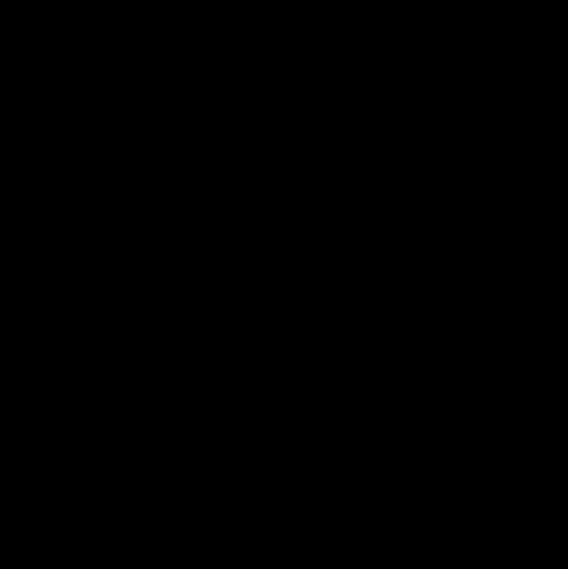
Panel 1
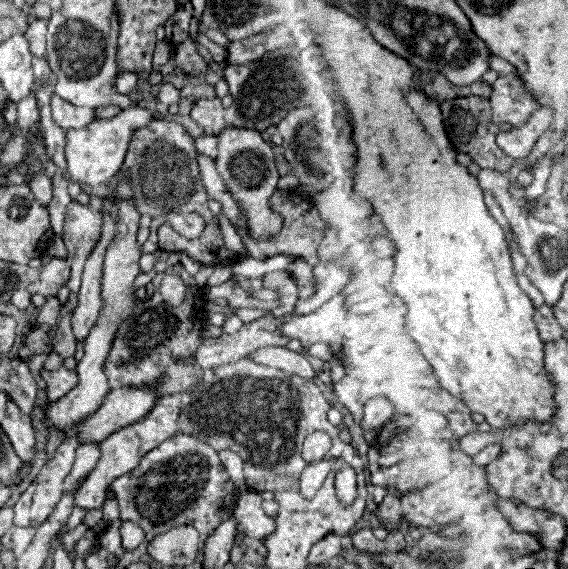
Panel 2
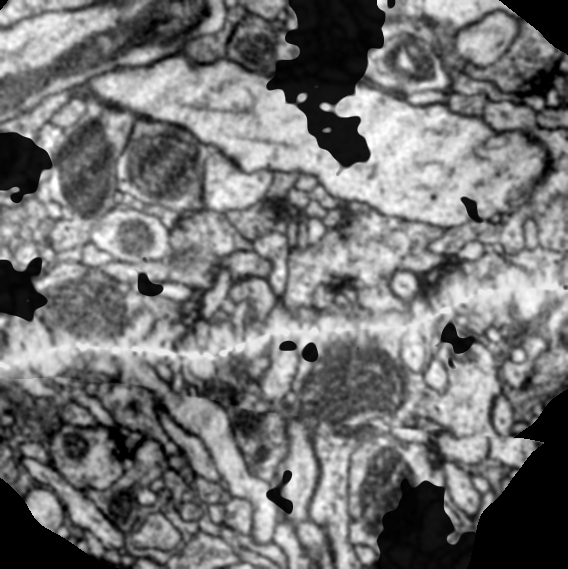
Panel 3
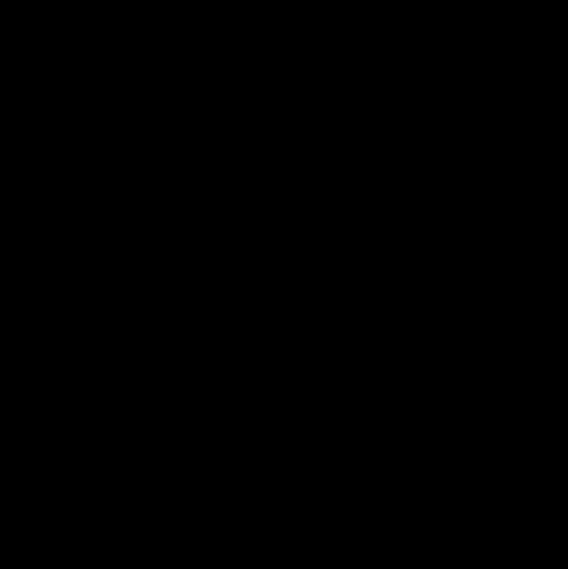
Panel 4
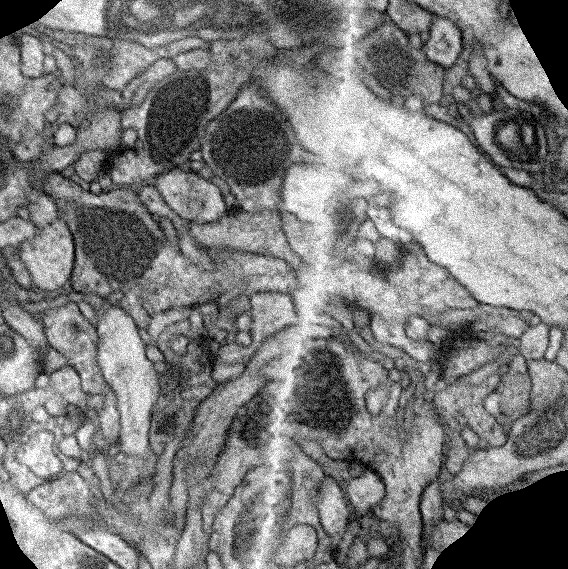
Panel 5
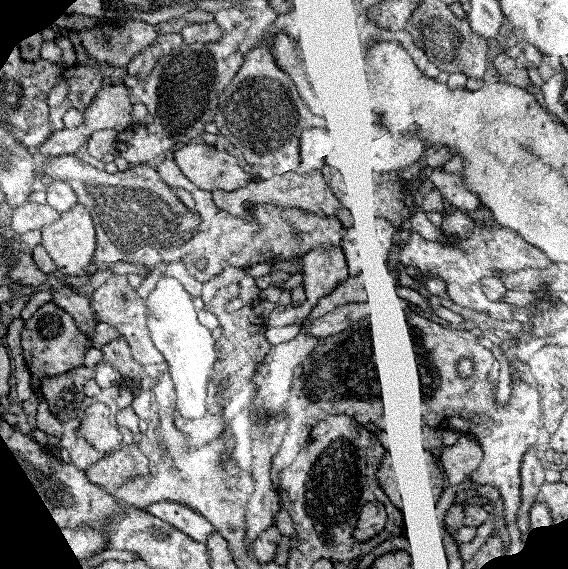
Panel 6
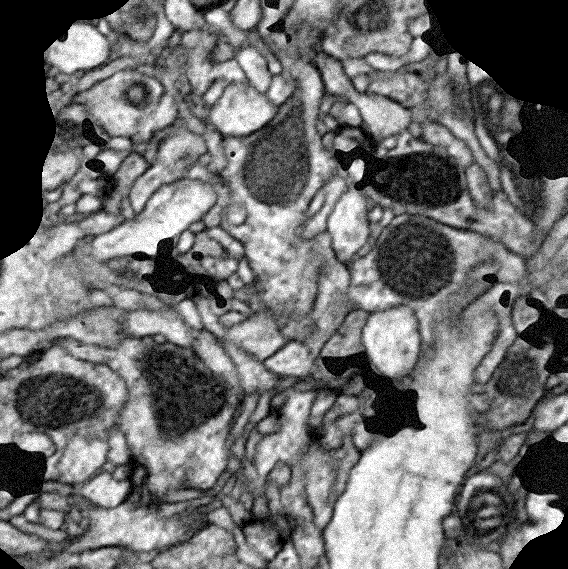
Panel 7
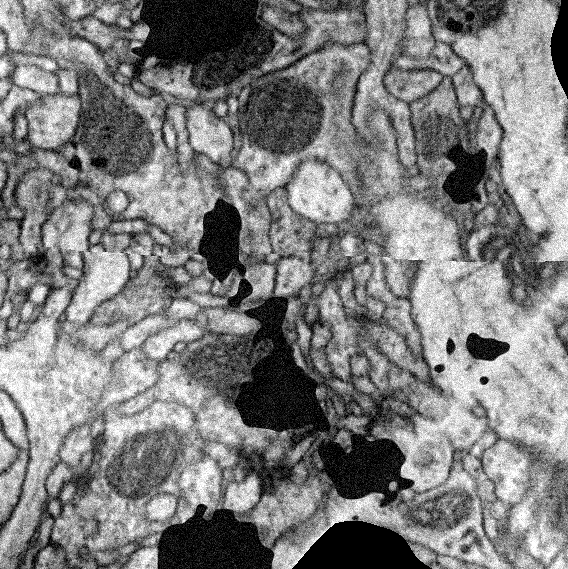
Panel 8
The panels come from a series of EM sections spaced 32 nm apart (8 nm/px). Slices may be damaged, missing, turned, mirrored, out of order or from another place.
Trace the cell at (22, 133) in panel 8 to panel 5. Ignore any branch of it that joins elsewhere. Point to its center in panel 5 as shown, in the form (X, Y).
(17, 268)

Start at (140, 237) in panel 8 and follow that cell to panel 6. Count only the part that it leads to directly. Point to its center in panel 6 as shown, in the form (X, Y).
(250, 293)

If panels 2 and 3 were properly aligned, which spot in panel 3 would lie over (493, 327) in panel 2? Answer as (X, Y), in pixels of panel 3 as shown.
(432, 150)

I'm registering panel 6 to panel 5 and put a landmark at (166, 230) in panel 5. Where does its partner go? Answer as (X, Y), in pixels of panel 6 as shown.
(185, 203)

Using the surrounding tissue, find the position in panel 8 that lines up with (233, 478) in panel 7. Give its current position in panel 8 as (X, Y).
(328, 402)

